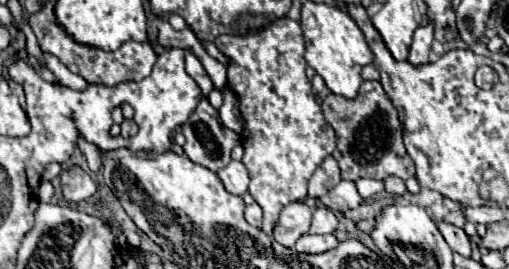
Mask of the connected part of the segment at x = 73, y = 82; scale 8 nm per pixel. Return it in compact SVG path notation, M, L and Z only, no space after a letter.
M45 54L45 64L47 64L47 68L55 74L55 80L57 80L59 84L63 84L63 86L67 86L67 88L73 88L73 90L85 90L85 88L89 86L81 76L73 74L67 66L63 66L55 56Z

